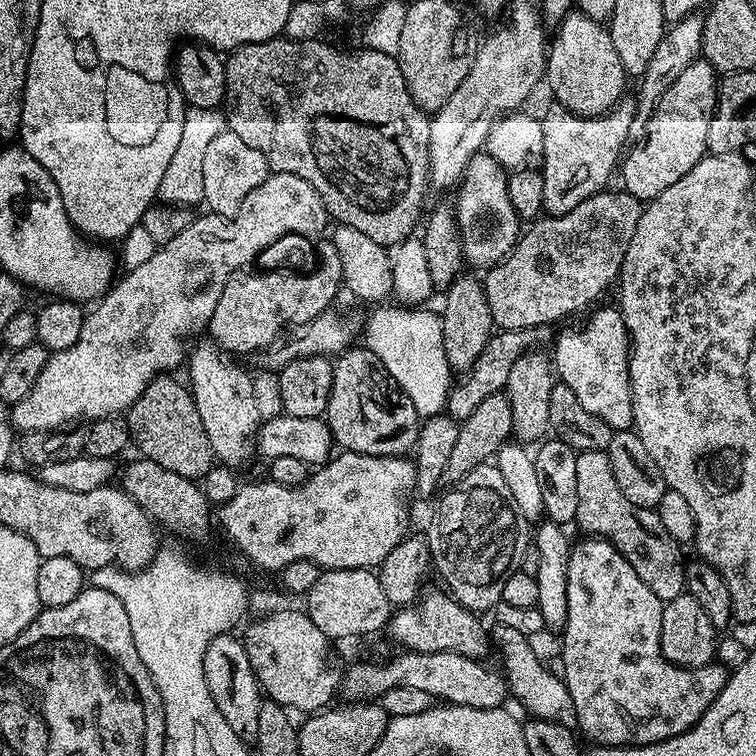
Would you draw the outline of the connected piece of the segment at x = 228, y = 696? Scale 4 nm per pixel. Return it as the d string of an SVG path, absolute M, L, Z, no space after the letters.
M225 634L214 638L206 648L204 669L206 670L206 686L210 686L210 694L218 706L222 718L226 718L226 726L234 730L243 740L255 741L258 734L258 710L262 699L262 689L256 680L254 670L250 666L250 658L244 649L243 639L235 635Z

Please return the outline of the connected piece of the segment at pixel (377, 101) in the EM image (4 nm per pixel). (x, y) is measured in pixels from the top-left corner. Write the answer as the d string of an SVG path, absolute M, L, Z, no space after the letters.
M277 38L258 42L257 44L243 44L241 48L235 49L225 59L226 70L226 119L227 131L238 134L246 146L254 146L262 158L266 158L269 169L272 172L285 172L286 174L298 174L298 178L306 178L314 190L322 198L329 217L336 224L354 226L354 230L362 230L366 238L374 238L374 242L385 246L401 244L403 240L409 239L412 232L422 220L424 208L424 195L430 192L430 177L428 175L428 151L430 150L430 126L432 121L429 113L424 112L414 102L410 90L406 86L406 78L400 69L400 61L390 54L379 53L378 50L361 47L361 52L339 52L328 44L323 44L323 39L312 40L289 40Z

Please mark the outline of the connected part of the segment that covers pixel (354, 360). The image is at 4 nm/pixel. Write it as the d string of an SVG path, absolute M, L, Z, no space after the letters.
M352 346L333 363L332 369L334 386L330 390L326 423L332 431L333 441L343 451L363 456L411 453L416 447L422 418L414 410L414 402L410 402L394 378L390 378L378 357L366 347Z

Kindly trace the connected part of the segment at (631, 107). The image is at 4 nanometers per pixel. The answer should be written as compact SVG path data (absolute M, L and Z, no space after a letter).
M632 98L621 99L616 107L601 116L579 116L561 104L549 105L544 116L539 117L544 135L542 202L547 215L561 216L574 210L578 202L586 202L595 192L609 187L612 167L621 163L630 144L630 122L634 122L636 102Z

